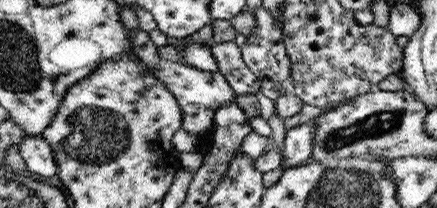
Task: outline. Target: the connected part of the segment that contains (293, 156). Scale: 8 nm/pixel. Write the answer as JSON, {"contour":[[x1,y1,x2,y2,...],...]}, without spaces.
{"contour":[[312,119,287,130,284,139,283,170,300,166,312,159,315,137,315,122]]}

